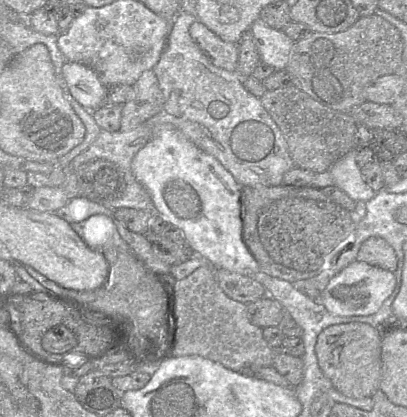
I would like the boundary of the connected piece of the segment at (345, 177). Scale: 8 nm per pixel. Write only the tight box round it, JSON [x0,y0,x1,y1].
[329,148,376,202]

